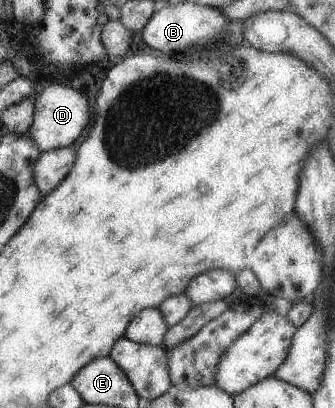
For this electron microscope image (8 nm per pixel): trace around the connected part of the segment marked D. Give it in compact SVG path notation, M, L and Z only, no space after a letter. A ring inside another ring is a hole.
M51 81L34 102L33 120L26 136L30 136L40 151L47 152L77 144L84 134L86 125L88 125L88 101L82 93L78 93L76 83L62 87L60 83Z

